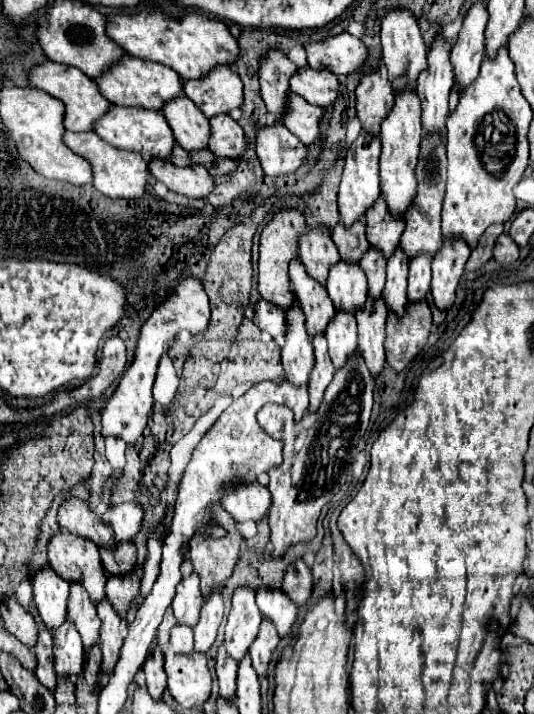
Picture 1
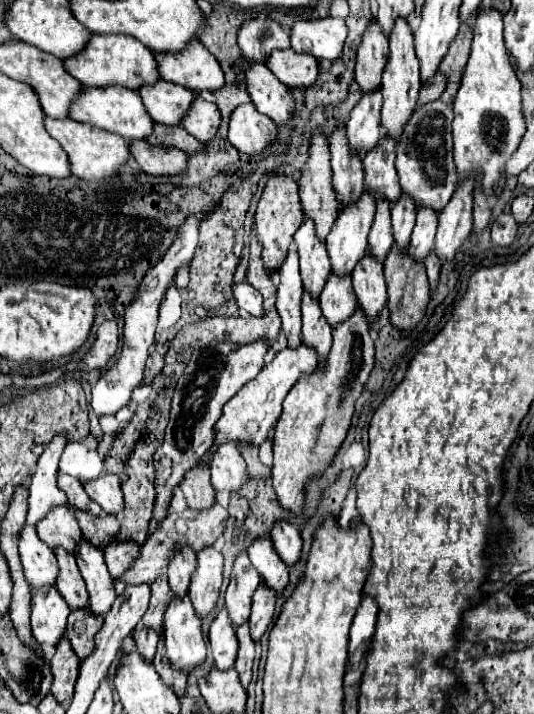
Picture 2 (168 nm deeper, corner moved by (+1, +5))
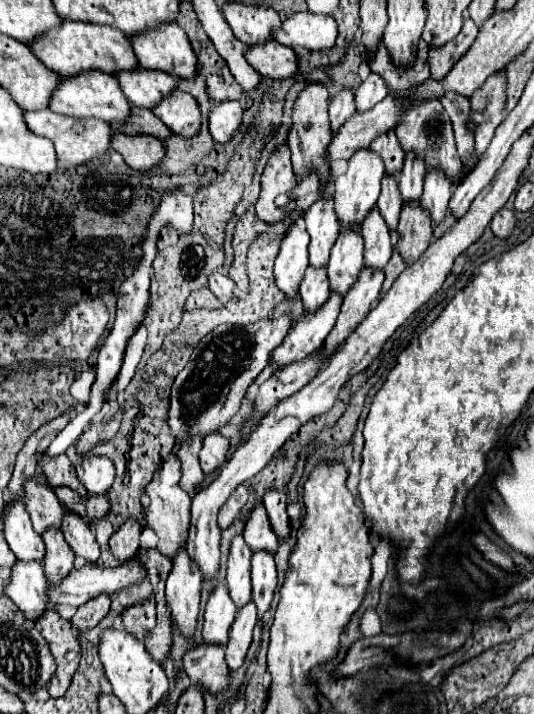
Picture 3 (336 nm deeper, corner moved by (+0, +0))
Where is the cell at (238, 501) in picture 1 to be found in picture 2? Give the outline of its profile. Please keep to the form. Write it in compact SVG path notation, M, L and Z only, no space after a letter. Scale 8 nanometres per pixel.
M225 443L217 449L211 465L211 483L217 491L239 493L239 489L249 481L247 463L233 443Z

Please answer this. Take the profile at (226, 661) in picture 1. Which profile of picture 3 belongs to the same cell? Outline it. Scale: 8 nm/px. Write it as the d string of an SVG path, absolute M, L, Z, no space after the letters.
M216 584L214 590L208 596L206 610L204 610L204 624L202 624L204 640L226 646L228 630L234 622L236 610L238 608L228 594L228 586L226 584Z

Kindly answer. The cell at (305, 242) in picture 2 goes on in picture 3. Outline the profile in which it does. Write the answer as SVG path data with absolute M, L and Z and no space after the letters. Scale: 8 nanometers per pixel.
M316 200L306 212L306 230L310 234L310 264L322 266L330 258L330 250L340 232L340 222L336 222L336 210L332 200Z

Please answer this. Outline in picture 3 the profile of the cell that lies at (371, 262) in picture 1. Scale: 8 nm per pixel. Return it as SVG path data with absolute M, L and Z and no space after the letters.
M390 174L384 176L382 182L382 192L378 198L378 208L388 224L388 228L394 232L396 230L396 222L400 218L400 210L402 210L402 202L400 202L400 190L398 190L398 180Z

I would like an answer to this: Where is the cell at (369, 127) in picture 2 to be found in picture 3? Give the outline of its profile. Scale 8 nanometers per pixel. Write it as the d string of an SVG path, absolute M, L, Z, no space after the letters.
M372 72L356 90L356 106L358 112L370 110L372 106L376 106L376 102L384 100L384 94L388 94L388 86L386 82L380 78L380 74Z

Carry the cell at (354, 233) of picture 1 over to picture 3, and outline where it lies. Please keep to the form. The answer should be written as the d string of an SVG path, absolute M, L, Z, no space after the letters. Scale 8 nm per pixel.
M344 88L330 100L330 122L332 130L338 130L352 114L356 112L356 102L354 102L354 90Z

